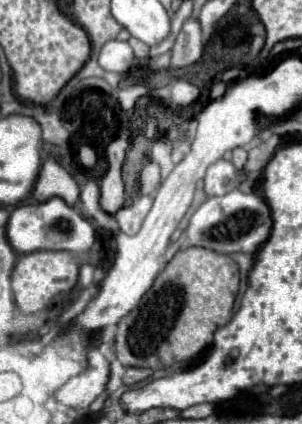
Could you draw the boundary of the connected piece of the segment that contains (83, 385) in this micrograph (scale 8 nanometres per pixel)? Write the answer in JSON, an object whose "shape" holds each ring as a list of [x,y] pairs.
{"shape":[[[98,348],[88,350],[88,370],[70,378],[58,392],[58,402],[70,408],[88,408],[104,390],[110,380],[110,362],[98,352]]]}

